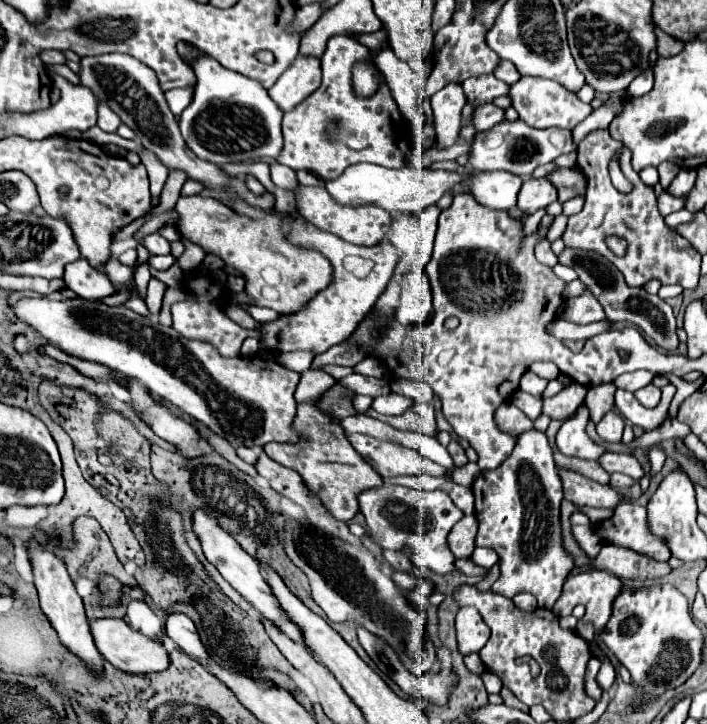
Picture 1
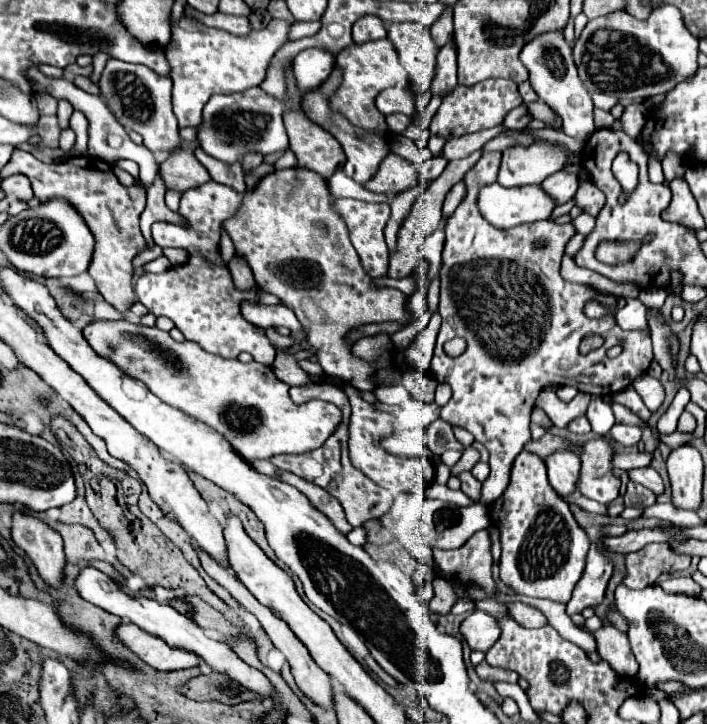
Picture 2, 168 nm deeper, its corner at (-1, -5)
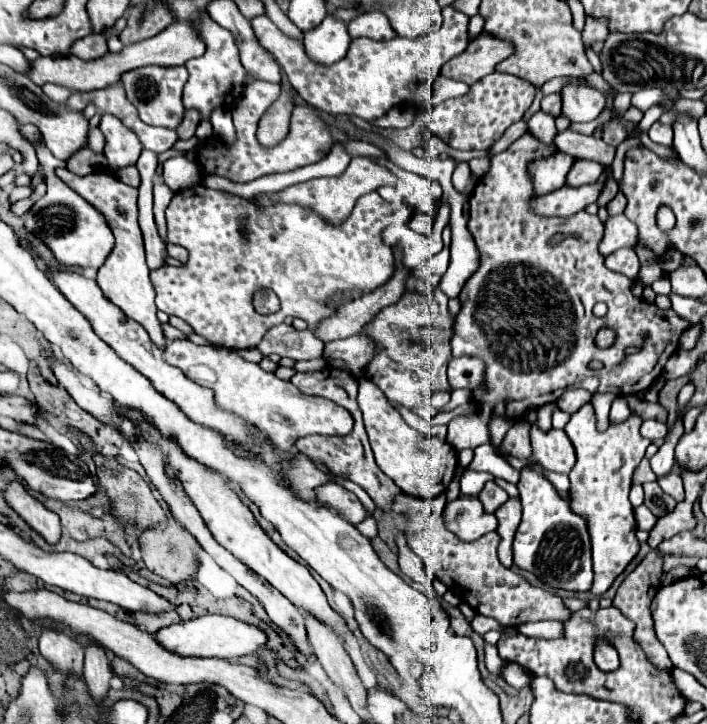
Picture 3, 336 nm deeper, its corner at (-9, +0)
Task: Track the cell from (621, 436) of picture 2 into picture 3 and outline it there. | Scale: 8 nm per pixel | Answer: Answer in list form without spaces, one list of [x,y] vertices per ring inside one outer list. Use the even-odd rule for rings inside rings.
[[[644,420],[642,424],[642,436],[652,440],[652,442],[658,442],[658,440],[664,440],[668,434],[668,426],[664,422],[658,422],[658,420]]]

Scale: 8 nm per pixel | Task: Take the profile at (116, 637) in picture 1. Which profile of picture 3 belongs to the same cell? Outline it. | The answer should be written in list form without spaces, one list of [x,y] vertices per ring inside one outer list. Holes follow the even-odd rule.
[[[206,614],[186,622],[178,622],[158,630],[154,636],[158,636],[158,640],[162,640],[162,644],[166,644],[166,648],[170,648],[172,652],[182,652],[182,656],[218,656],[228,660],[254,654],[268,642],[266,634],[258,626],[222,614]]]

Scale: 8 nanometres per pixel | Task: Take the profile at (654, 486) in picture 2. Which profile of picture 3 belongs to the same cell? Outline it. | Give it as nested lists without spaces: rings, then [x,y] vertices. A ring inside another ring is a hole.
[[[670,474],[670,476],[664,476],[664,478],[658,478],[658,484],[660,488],[670,494],[676,502],[682,502],[684,500],[684,488],[682,488],[682,478],[678,474]]]

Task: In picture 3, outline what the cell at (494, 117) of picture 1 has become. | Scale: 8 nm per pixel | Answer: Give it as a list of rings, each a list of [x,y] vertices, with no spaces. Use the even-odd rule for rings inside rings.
[[[560,92],[544,96],[544,100],[542,100],[542,110],[546,110],[546,112],[558,116],[560,110],[562,110],[562,98],[560,98]]]

